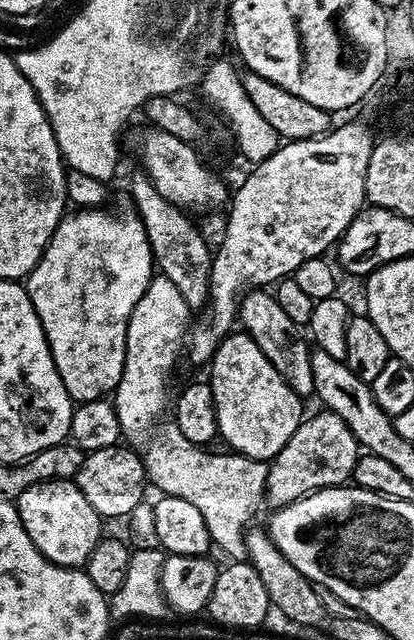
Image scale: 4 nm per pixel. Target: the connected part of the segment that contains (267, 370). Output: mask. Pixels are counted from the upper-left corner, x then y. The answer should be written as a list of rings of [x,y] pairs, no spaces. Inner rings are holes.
[[[230,332],[219,343],[214,352],[212,361],[207,366],[208,381],[212,390],[213,400],[216,408],[216,422],[218,435],[224,438],[225,442],[236,453],[246,454],[248,458],[259,458],[262,460],[272,460],[277,453],[291,440],[295,428],[299,428],[303,421],[301,406],[303,399],[299,397],[291,387],[275,372],[271,360],[259,352],[259,344],[244,332]]]

